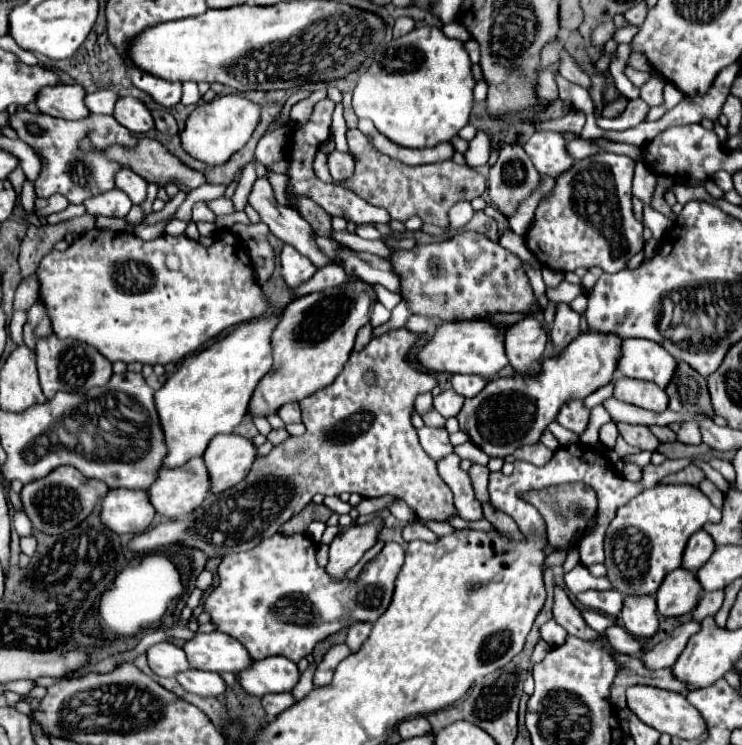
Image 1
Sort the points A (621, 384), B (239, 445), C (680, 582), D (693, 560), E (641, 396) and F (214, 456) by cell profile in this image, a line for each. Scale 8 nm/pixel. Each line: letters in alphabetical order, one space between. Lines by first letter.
A E
B F
C
D

